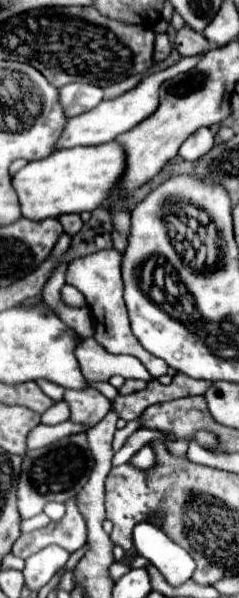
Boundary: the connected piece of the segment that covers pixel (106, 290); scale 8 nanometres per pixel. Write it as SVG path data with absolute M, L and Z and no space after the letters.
M101 250L97 254L89 254L85 258L77 258L69 264L67 272L65 272L65 284L75 286L77 290L83 292L87 306L93 314L93 322L95 322L95 340L109 352L109 354L129 354L139 358L139 362L143 362L143 366L147 368L147 372L151 372L153 378L161 378L163 374L167 374L169 366L149 354L147 350L143 350L143 346L139 344L139 340L133 336L131 326L129 326L129 318L127 318L127 308L125 308L125 300L123 300L123 280L121 280L121 262L123 262L123 254L117 250Z

